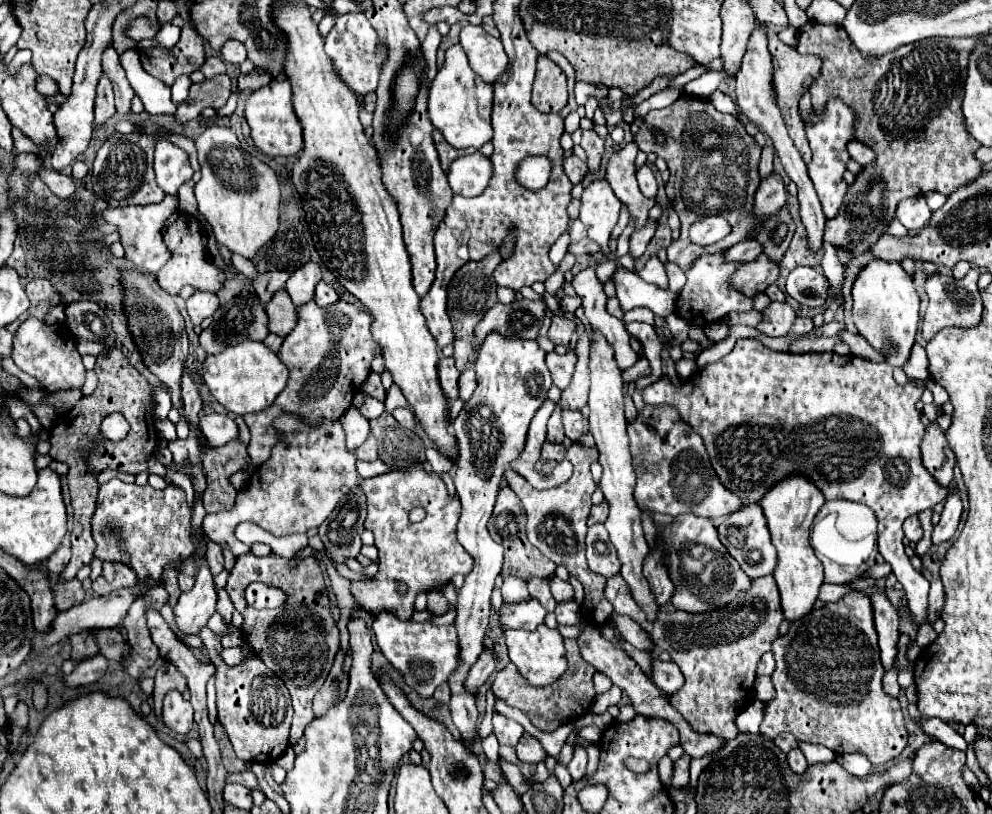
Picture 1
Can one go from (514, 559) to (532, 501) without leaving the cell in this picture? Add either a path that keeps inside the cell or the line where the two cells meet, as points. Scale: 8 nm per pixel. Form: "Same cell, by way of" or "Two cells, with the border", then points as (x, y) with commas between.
Two cells, with the border (504, 483), (508, 484), (515, 492), (515, 495), (521, 500), (527, 514), (527, 539), (556, 566)

